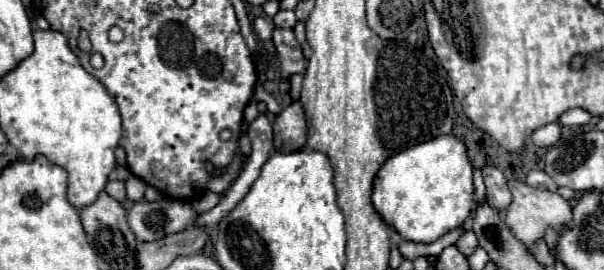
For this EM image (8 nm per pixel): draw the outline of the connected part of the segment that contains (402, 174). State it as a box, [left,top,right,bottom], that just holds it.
[372,136,474,244]

